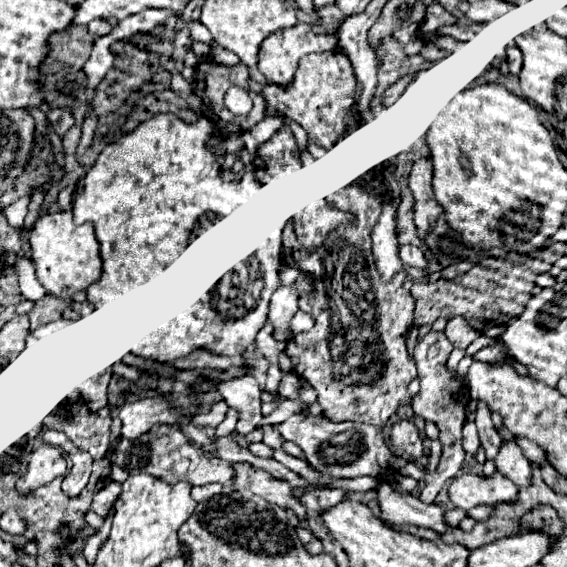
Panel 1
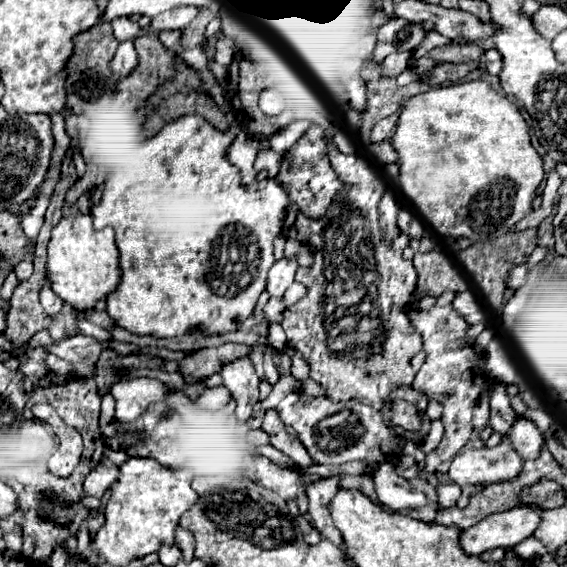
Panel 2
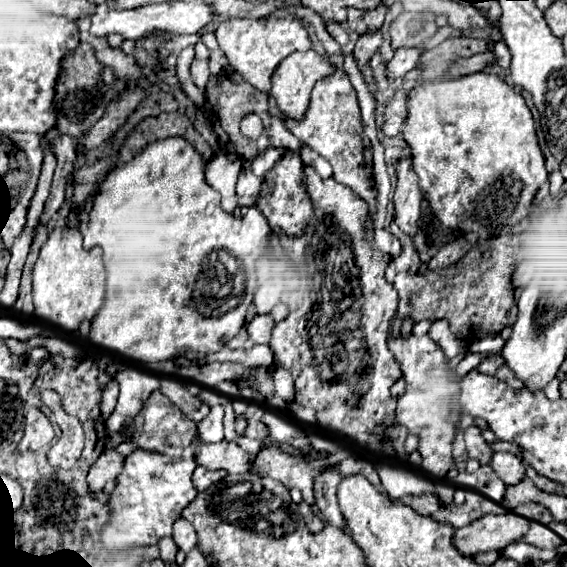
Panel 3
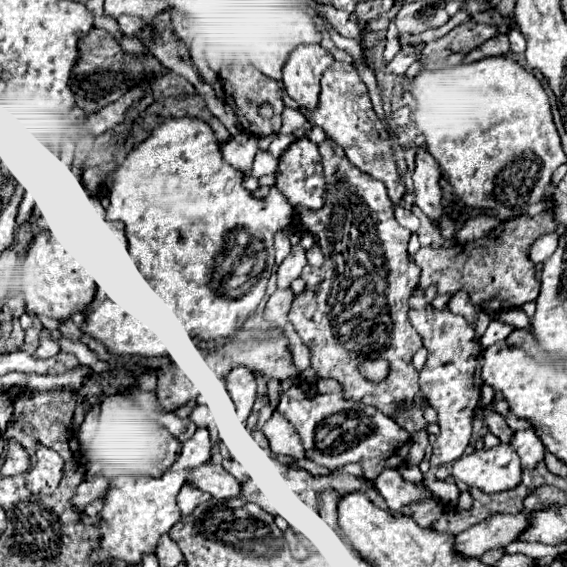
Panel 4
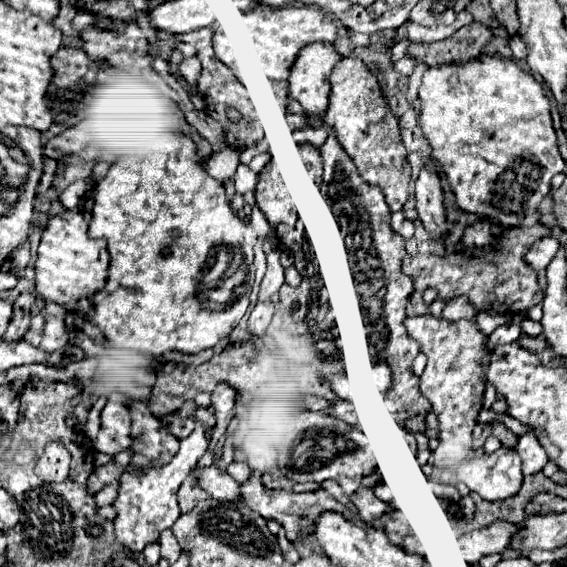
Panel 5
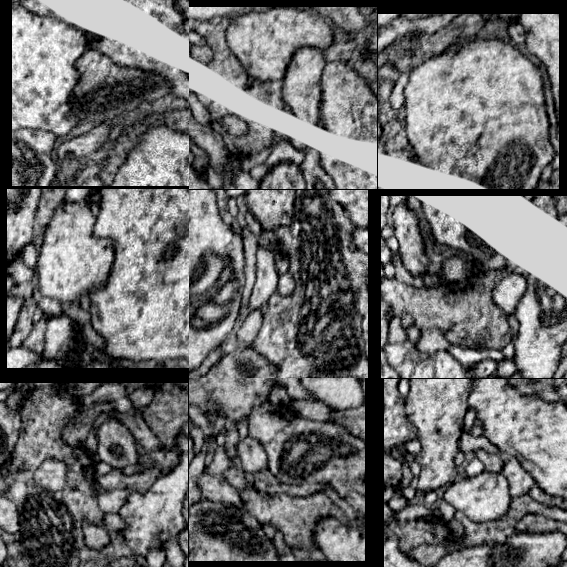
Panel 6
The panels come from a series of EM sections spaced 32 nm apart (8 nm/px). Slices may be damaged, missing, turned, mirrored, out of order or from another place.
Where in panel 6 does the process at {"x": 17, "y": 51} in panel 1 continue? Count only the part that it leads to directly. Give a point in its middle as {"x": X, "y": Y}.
{"x": 23, "y": 63}

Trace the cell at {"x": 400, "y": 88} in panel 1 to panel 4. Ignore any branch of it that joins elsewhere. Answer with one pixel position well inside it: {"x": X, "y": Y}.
{"x": 402, "y": 116}

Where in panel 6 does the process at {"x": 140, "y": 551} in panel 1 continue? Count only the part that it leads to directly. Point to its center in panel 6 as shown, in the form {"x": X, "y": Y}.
{"x": 150, "y": 518}

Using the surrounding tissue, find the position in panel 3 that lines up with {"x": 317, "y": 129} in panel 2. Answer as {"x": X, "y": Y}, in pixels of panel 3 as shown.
{"x": 295, "y": 154}

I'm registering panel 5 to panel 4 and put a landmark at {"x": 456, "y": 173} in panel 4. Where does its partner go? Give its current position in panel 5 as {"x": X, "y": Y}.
{"x": 457, "y": 179}

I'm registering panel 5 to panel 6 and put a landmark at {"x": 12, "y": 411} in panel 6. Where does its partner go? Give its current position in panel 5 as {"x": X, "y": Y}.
{"x": 13, "y": 395}

